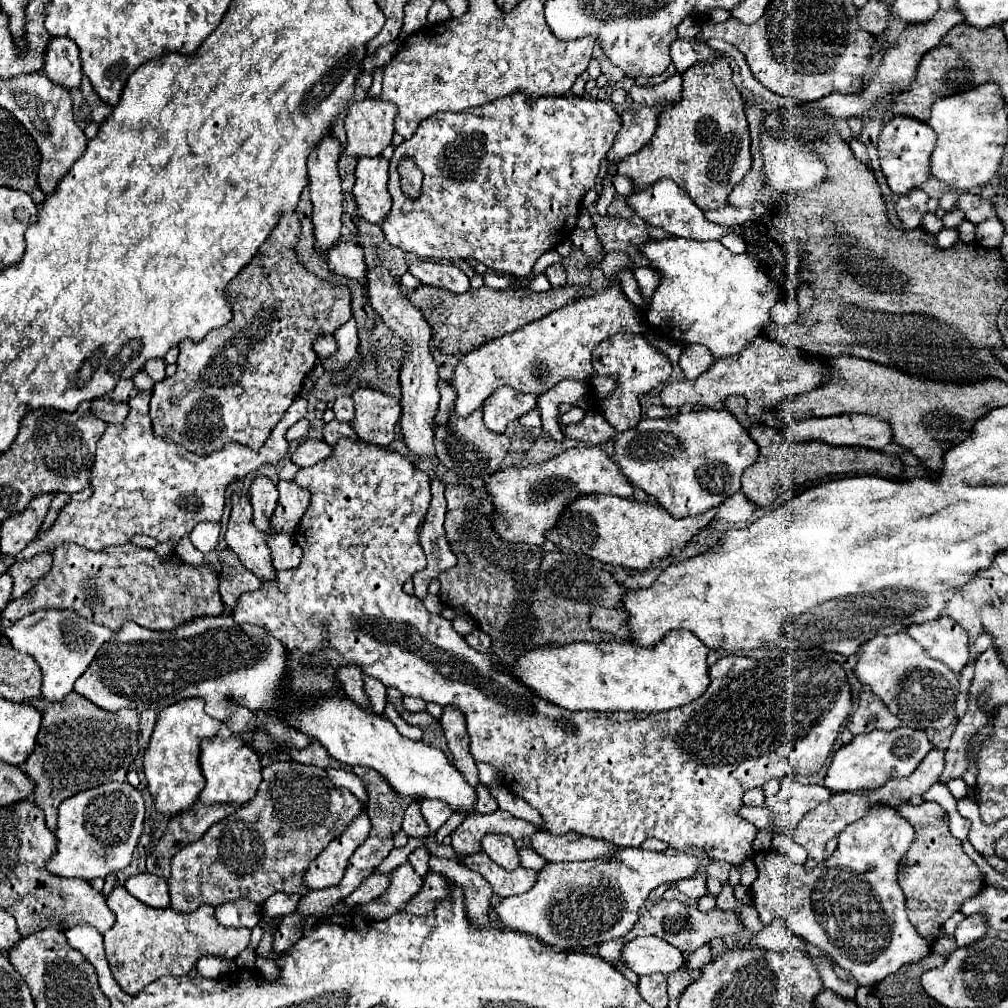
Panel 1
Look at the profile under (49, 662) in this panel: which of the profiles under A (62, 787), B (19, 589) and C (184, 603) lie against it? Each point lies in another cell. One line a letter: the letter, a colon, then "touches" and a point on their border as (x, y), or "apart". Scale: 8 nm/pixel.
A: touches (58, 700)
B: apart
C: touches (63, 608)

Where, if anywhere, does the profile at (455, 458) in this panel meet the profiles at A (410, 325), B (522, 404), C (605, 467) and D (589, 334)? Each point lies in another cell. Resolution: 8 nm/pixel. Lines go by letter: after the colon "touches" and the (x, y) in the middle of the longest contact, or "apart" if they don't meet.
A: touches (433, 440)
B: touches (488, 428)
C: touches (493, 473)
D: touches (467, 415)

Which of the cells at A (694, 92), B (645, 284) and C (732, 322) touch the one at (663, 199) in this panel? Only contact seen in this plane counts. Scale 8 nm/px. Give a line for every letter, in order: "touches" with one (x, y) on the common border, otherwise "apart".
A: touches (678, 187)
B: apart
C: touches (696, 239)

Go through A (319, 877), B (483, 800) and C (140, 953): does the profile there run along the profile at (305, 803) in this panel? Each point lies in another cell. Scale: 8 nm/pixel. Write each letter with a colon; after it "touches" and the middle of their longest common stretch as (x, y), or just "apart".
A: touches (324, 848)
B: apart
C: touches (191, 911)

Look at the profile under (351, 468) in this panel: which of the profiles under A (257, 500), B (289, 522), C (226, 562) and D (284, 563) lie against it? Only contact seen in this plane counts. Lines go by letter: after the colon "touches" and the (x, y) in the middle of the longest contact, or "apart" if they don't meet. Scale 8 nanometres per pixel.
A: apart
B: touches (308, 504)
C: touches (243, 593)
D: touches (300, 558)

